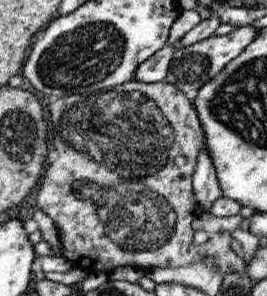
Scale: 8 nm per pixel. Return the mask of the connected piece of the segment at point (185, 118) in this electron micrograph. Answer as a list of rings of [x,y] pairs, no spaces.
[[[130,80],[105,90],[60,97],[55,102],[52,101],[48,108],[50,109],[50,129],[54,131],[54,148],[58,152],[58,158],[52,161],[46,172],[43,172],[45,177],[42,177],[40,190],[38,190],[37,207],[43,210],[44,214],[50,216],[58,227],[61,238],[61,254],[72,262],[72,269],[78,269],[88,274],[104,271],[110,273],[118,267],[126,266],[147,271],[151,268],[168,268],[167,266],[178,268],[177,266],[180,265],[195,263],[202,257],[214,257],[216,268],[222,278],[230,272],[246,272],[247,265],[244,258],[236,255],[230,248],[230,242],[233,240],[230,231],[214,233],[207,242],[200,245],[192,243],[194,230],[190,224],[200,212],[199,204],[193,193],[192,181],[197,158],[205,139],[202,125],[200,125],[196,109],[193,107],[193,101],[186,96],[185,92],[168,83],[142,83],[138,80]]]

